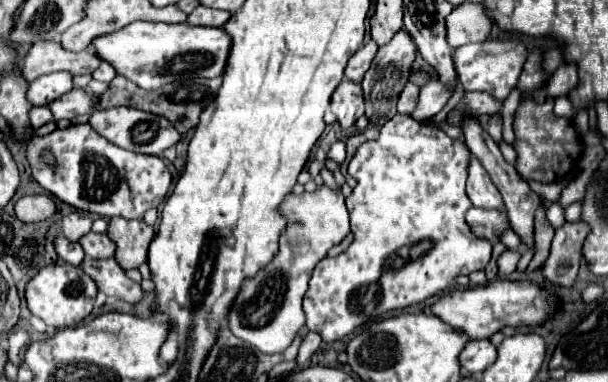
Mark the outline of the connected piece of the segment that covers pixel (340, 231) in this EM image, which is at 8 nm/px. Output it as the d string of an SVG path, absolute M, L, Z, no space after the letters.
M319 186L313 194L289 194L281 212L289 216L289 228L281 234L279 254L253 280L245 282L245 288L241 290L241 296L237 296L227 320L237 338L265 354L283 352L293 342L297 330L305 326L301 302L309 276L315 264L327 256L329 248L339 244L349 234L349 212L341 190Z

